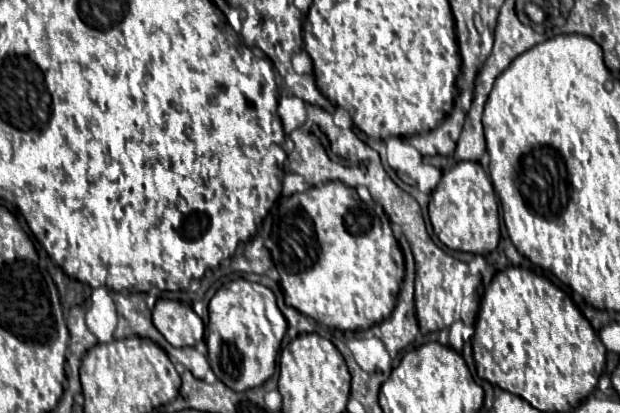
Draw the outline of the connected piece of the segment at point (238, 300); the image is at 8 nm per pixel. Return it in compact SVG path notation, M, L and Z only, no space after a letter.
M236 279L216 291L208 309L210 309L210 323L206 326L205 342L208 361L214 375L232 391L246 391L264 385L264 381L268 381L276 369L276 357L287 329L287 321L277 306L274 293L260 283Z

